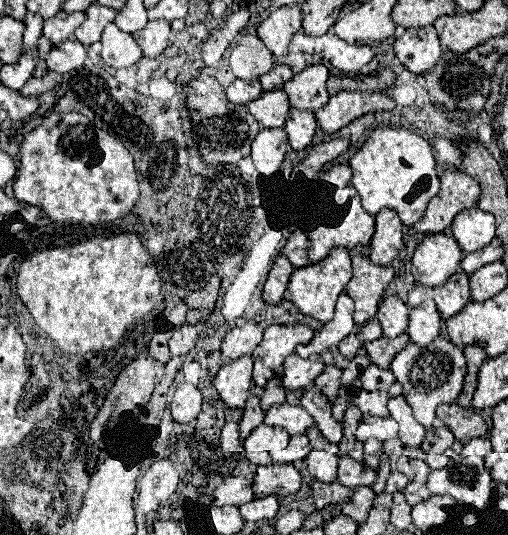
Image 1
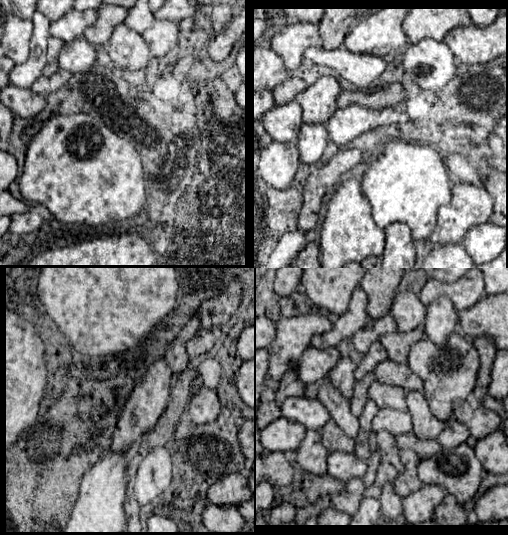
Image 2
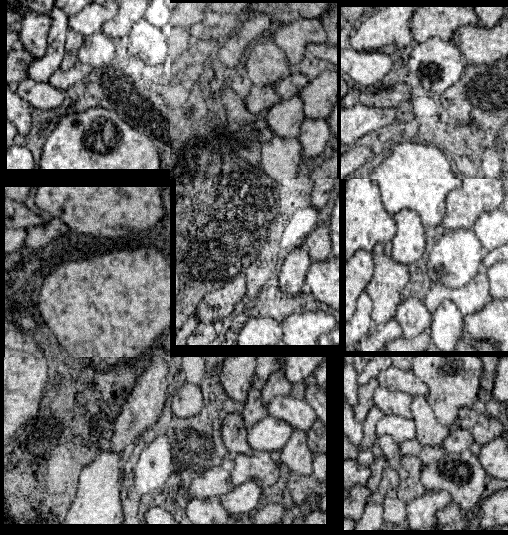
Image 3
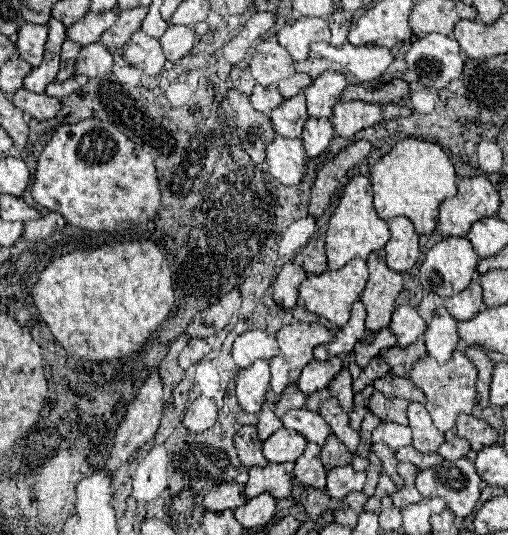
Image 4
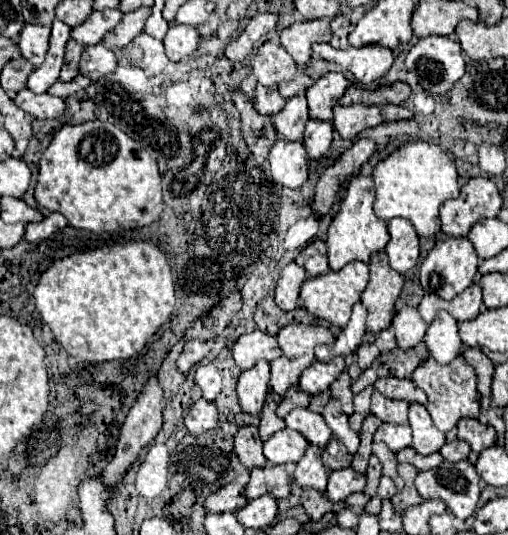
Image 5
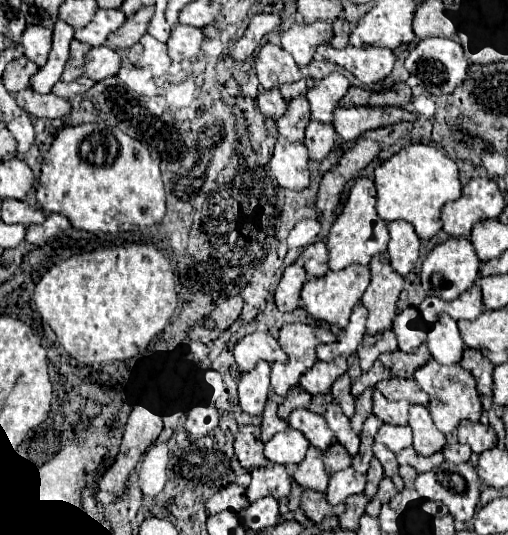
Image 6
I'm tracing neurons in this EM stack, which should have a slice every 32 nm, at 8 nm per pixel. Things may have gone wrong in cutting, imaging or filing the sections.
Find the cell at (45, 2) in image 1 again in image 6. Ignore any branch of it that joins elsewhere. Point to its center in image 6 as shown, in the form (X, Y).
(79, 13)

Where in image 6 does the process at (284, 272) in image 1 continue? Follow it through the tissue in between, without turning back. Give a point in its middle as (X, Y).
(288, 292)

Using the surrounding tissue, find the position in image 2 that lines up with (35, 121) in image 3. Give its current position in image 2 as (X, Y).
(20, 128)

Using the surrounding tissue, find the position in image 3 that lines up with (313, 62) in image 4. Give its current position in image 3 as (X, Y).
(311, 64)

